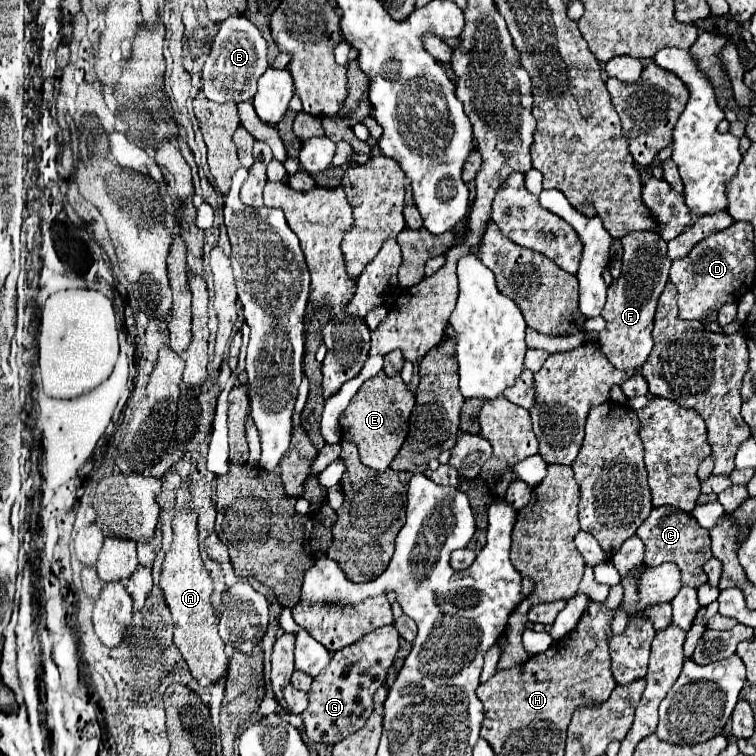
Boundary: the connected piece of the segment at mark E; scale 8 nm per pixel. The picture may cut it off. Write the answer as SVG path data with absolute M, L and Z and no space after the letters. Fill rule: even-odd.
M381 371L359 387L349 407L341 413L339 425L343 439L353 441L357 445L361 461L367 467L383 473L389 467L389 463L395 459L407 437L407 429L409 429L407 421L413 405L415 405L415 395L407 389L407 385L399 379L399 375L387 377Z

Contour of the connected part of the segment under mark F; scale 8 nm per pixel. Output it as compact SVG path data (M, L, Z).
M633 231L621 239L623 243L623 269L619 279L607 291L607 305L601 317L607 321L599 331L601 353L617 367L641 367L653 347L653 315L661 291L669 279L671 259L667 257L667 243L655 231Z

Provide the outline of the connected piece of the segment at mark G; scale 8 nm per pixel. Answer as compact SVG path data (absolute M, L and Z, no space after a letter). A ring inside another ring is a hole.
M389 625L389 627L381 627L381 629L371 631L369 635L359 639L357 643L349 645L347 649L333 653L331 663L313 679L313 685L309 689L309 707L301 713L303 723L305 723L305 733L313 743L335 745L341 739L345 739L347 735L351 735L363 727L367 717L373 713L373 693L385 683L387 669L391 667L397 649L399 649L399 633L393 625Z

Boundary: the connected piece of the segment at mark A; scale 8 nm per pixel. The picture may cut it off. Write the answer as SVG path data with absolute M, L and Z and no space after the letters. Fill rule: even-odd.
M193 509L177 511L173 521L173 543L165 555L159 587L163 591L163 599L171 611L173 619L173 643L179 649L181 657L189 665L193 679L207 687L211 683L221 681L227 675L229 661L225 655L225 643L217 633L219 613L211 605L213 581L205 571L205 565L199 557L199 541L197 541L197 513Z

